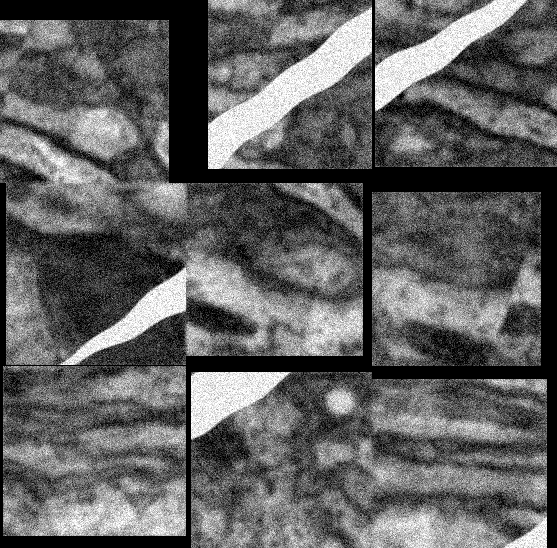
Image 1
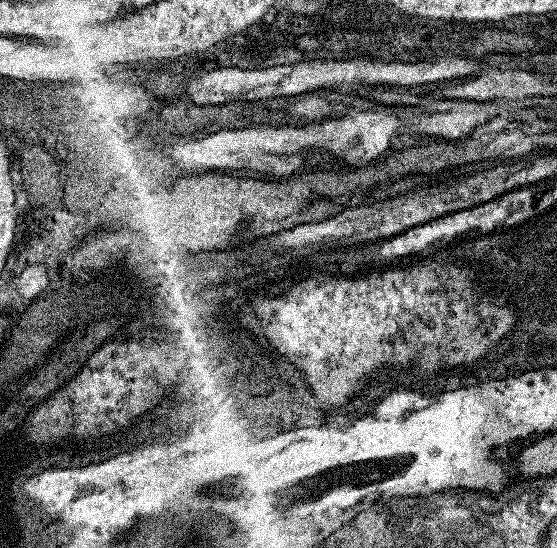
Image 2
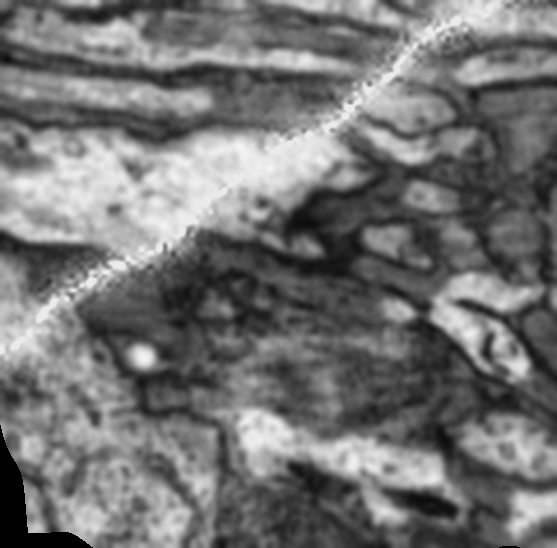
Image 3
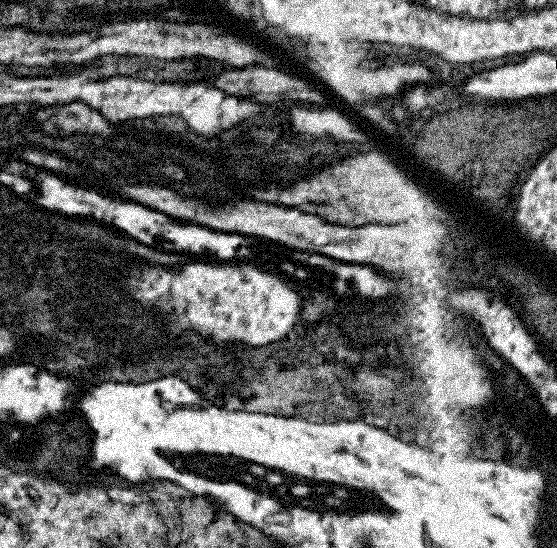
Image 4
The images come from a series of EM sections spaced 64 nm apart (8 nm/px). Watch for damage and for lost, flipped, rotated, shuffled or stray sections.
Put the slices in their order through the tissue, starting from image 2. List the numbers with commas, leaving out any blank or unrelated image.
2, 4, 1, 3

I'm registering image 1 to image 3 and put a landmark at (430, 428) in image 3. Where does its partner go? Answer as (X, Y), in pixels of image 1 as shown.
(230, 248)

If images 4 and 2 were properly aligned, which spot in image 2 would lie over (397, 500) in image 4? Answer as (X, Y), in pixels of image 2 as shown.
(165, 490)

